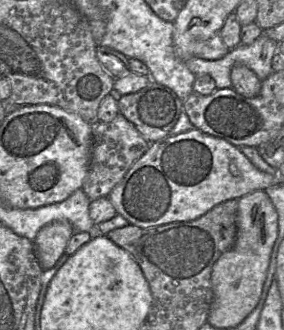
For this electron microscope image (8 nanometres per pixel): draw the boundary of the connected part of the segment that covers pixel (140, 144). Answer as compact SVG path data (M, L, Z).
M122 114L110 122L98 122L91 125L91 155L88 173L82 190L90 200L106 197L121 182L131 166L146 152L150 146L133 123Z

